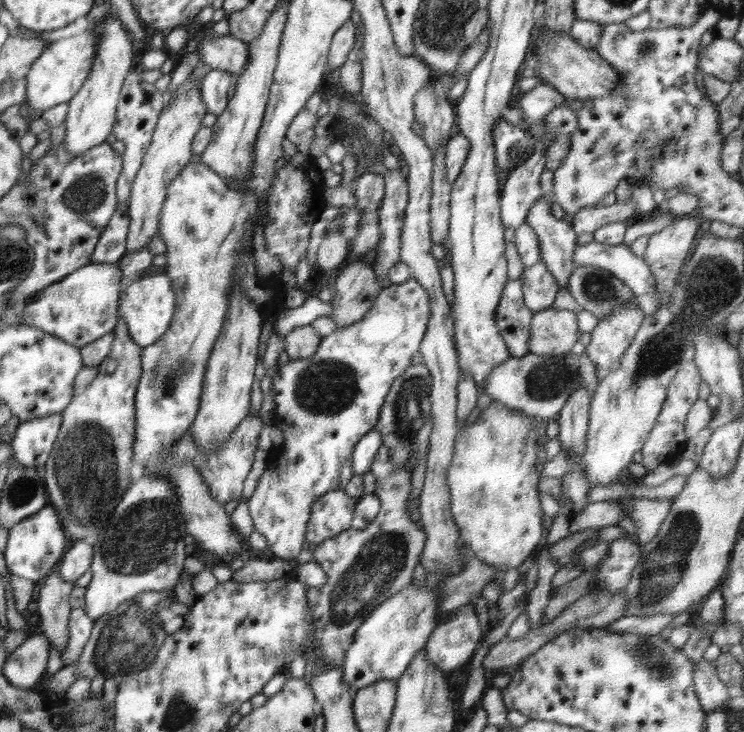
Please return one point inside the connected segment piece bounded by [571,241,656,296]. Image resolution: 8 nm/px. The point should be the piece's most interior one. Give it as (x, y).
(619, 260)

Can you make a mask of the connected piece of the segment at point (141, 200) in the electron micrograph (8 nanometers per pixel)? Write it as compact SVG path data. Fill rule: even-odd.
M188 76L186 81L168 94L165 108L160 113L155 126L151 143L143 156L143 161L137 172L127 204L129 232L126 240L126 254L134 250L144 250L148 241L157 235L160 211L164 206L166 191L174 177L189 163L192 158L192 140L196 132L202 128L202 119L206 112L206 103L202 102L200 85Z

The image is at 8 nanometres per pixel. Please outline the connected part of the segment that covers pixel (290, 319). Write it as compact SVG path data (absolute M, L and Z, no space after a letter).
M310 297L300 307L285 309L275 322L275 333L285 336L298 326L311 325L320 316L332 315L332 304L322 302L318 297Z

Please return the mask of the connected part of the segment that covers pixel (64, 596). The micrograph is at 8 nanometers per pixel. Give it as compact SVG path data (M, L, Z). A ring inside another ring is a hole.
M58 566L46 577L38 598L38 614L43 634L62 654L68 642L68 617L72 610L69 598L73 582L62 579Z

